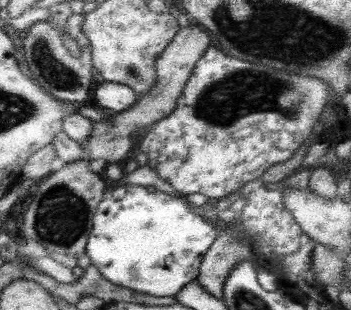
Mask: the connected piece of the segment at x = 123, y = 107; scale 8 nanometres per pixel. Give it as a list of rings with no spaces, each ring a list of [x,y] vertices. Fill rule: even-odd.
[[[110,80],[98,85],[94,91],[94,101],[97,107],[114,112],[124,112],[135,105],[137,101],[135,91],[123,83]]]

